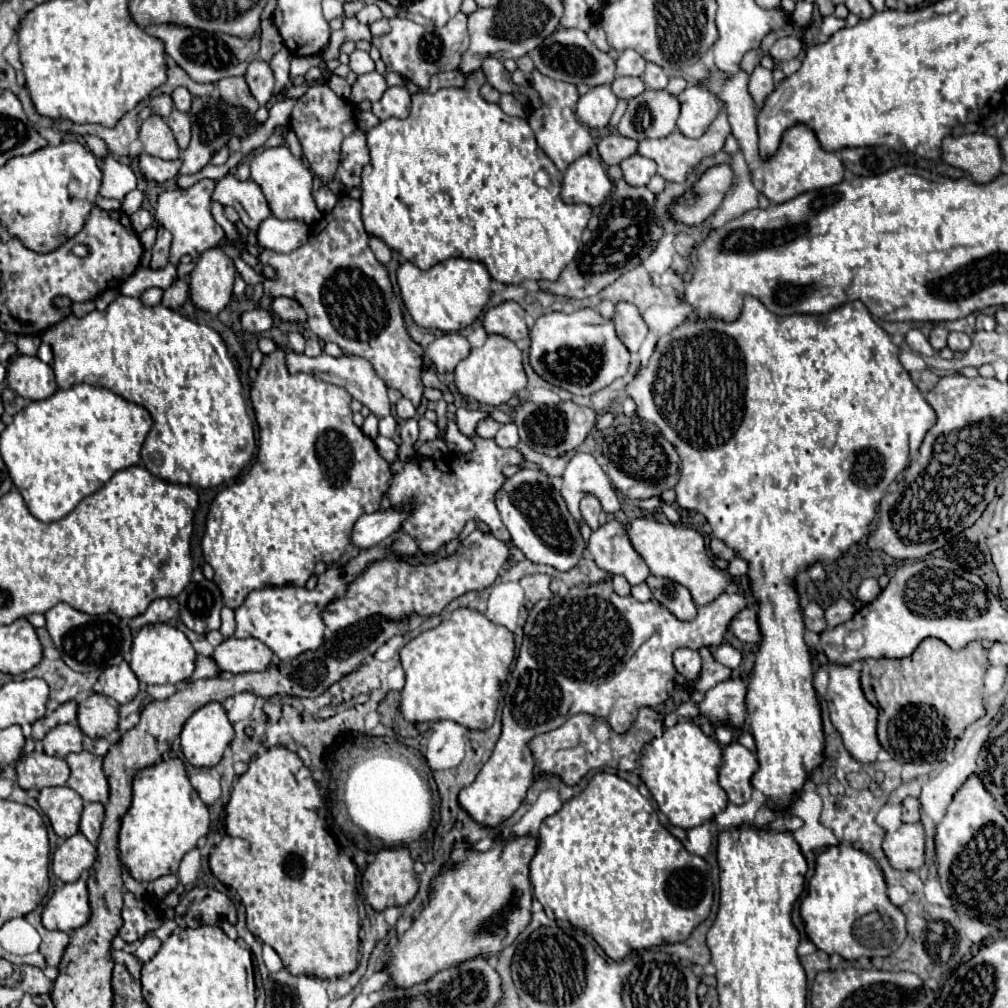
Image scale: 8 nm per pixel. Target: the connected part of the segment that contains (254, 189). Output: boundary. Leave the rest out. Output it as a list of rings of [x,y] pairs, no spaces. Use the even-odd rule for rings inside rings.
[[[226,175],[220,181],[216,181],[216,189],[212,193],[214,201],[220,201],[222,205],[230,205],[238,211],[242,223],[250,229],[256,231],[258,225],[270,217],[270,207],[268,201],[262,193],[262,189],[254,181],[240,181],[236,175]]]

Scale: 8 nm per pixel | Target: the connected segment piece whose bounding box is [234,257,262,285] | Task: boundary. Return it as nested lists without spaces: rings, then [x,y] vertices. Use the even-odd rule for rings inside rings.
[[[236,257],[234,259],[234,267],[236,267],[236,271],[238,271],[238,275],[246,281],[246,283],[252,283],[252,285],[256,285],[258,281],[262,281],[262,275],[258,275],[248,263],[244,263],[240,257]]]

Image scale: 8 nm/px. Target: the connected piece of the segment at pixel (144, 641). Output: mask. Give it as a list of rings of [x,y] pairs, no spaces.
[[[148,625],[138,631],[132,643],[130,669],[136,673],[138,681],[144,685],[178,685],[188,679],[194,671],[196,651],[192,649],[186,635],[172,625]]]

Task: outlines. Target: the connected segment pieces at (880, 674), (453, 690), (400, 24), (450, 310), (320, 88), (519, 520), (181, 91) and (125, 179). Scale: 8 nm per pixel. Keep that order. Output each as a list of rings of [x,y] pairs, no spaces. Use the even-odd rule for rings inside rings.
[[[928,637],[906,659],[864,659],[862,661],[862,691],[876,699],[878,707],[878,741],[888,755],[898,763],[934,763],[942,761],[954,749],[964,729],[984,717],[984,673],[988,669],[988,651],[972,641],[964,649],[954,651],[944,641]]]
[[[456,609],[438,627],[422,631],[402,649],[406,685],[400,709],[408,721],[450,719],[466,729],[488,729],[494,723],[500,683],[514,661],[514,635],[476,609]]]
[[[456,13],[444,27],[422,27],[408,19],[390,19],[392,31],[382,37],[374,37],[372,45],[380,49],[382,61],[388,73],[398,73],[404,79],[418,83],[418,87],[426,89],[430,77],[438,71],[458,69],[462,53],[468,49],[468,31],[466,31],[466,15]]]
[[[454,257],[454,259],[446,259],[444,263],[434,265],[428,271],[420,271],[416,265],[412,263],[402,263],[398,267],[398,287],[400,287],[400,295],[402,301],[406,301],[406,310],[412,319],[426,329],[440,329],[440,331],[460,331],[464,327],[468,327],[484,309],[484,305],[490,299],[490,275],[488,269],[482,263],[476,261],[468,261],[462,257]]]
[[[326,83],[322,85],[312,85],[296,103],[292,117],[290,117],[290,127],[296,133],[300,145],[302,145],[302,155],[310,165],[310,171],[322,179],[322,183],[328,183],[336,175],[336,167],[340,161],[340,143],[344,137],[348,137],[356,129],[356,117],[352,105],[338,97]]]
[[[524,467],[516,475],[508,477],[496,493],[496,507],[502,515],[506,529],[512,535],[512,543],[532,561],[552,565],[558,571],[572,569],[584,551],[582,535],[568,513],[568,507],[560,493],[554,493],[548,475],[540,469]]]
[[[178,87],[178,89],[172,93],[172,99],[174,99],[174,107],[176,107],[178,111],[184,111],[184,113],[190,111],[190,107],[192,107],[192,95],[188,93],[188,89]]]
[[[110,155],[102,163],[102,173],[104,173],[104,181],[102,181],[102,189],[100,189],[102,197],[122,201],[132,189],[136,189],[134,171],[128,165],[112,159]]]

